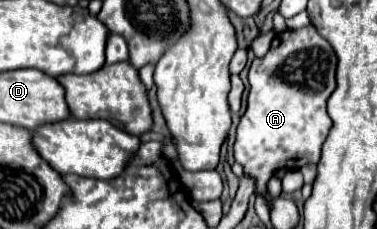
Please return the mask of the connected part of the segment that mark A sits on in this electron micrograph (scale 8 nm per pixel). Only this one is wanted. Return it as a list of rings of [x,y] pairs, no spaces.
[[[314,25],[296,29],[296,31],[286,29],[274,35],[266,57],[254,59],[250,65],[248,107],[244,115],[240,117],[240,123],[236,129],[234,157],[244,167],[244,173],[256,179],[256,193],[264,193],[268,197],[268,203],[272,203],[272,197],[266,193],[266,183],[278,169],[298,169],[306,163],[320,161],[322,145],[332,127],[332,121],[326,113],[326,101],[336,89],[336,65],[338,65],[338,59],[334,49],[330,47],[330,43],[324,41],[324,37],[320,37]]]

